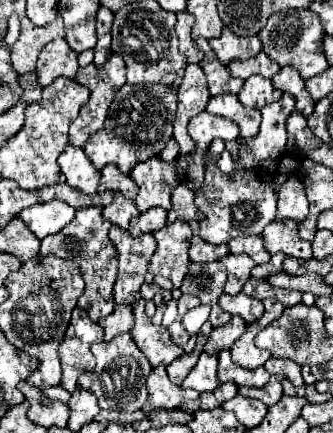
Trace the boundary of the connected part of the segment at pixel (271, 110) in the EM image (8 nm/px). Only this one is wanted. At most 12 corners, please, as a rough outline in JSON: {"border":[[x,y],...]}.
{"border":[[284,94],[262,108],[260,132],[242,140],[236,168],[256,168],[260,160],[286,150],[286,120],[294,96]]}

